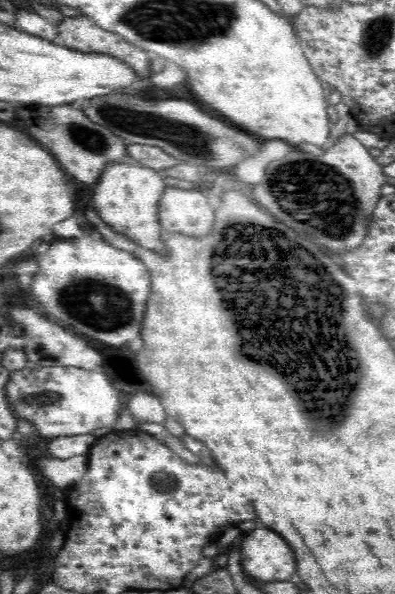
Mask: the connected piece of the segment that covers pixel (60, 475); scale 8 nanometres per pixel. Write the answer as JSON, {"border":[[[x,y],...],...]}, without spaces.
{"border":[[[89,453],[70,459],[45,457],[36,461],[37,469],[59,490],[78,482],[88,470]]]}

